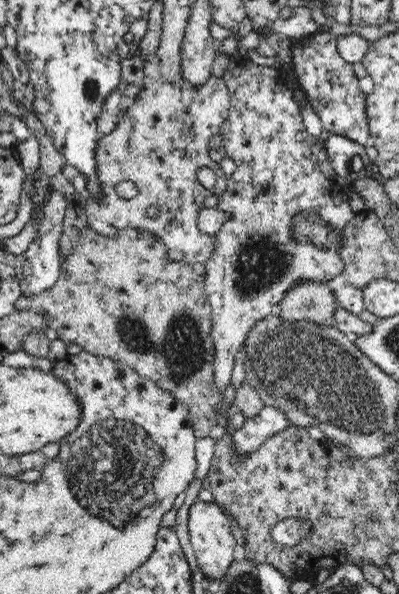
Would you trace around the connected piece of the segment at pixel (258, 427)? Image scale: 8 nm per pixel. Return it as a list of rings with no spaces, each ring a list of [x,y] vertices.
[[[265,404],[256,416],[246,418],[242,427],[232,435],[236,451],[243,455],[256,450],[267,438],[290,426],[288,415],[280,407]]]

